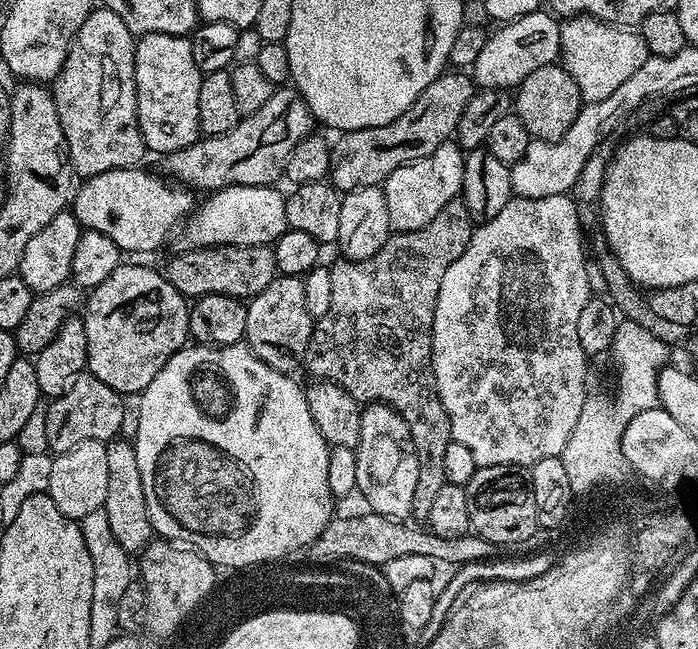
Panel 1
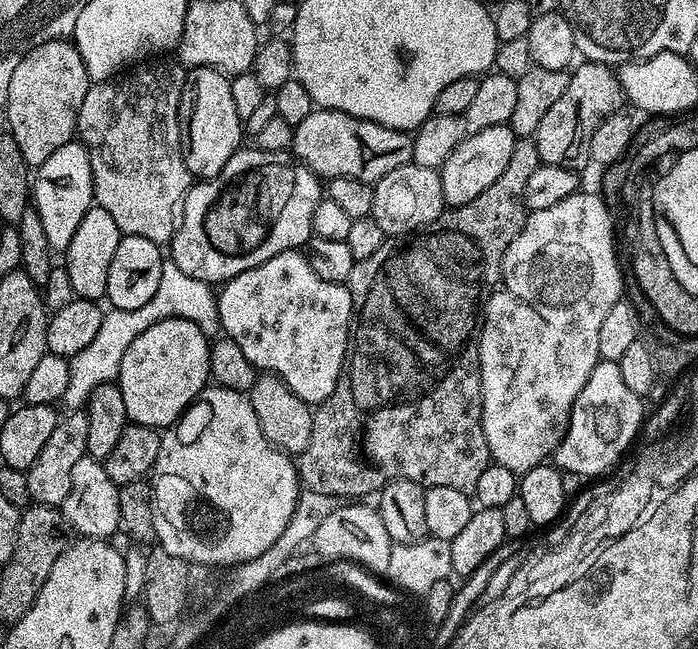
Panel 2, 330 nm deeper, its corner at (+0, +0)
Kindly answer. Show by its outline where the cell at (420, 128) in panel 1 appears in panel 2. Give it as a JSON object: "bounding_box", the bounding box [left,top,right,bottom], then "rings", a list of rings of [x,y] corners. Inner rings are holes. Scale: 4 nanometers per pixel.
{"bounding_box":[411,70,517,170],"rings":[[[497,70],[492,74],[493,76],[483,77],[480,80],[478,94],[474,94],[474,100],[470,102],[470,106],[466,106],[462,114],[442,114],[441,116],[433,114],[415,129],[412,136],[411,163],[439,170],[448,155],[470,134],[478,134],[478,130],[486,130],[486,126],[509,123],[516,98],[517,81]]]}

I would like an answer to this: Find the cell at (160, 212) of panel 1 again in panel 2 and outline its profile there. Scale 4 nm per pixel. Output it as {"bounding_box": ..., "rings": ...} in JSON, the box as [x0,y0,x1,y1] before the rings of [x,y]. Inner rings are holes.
{"bounding_box":[170,146,322,286],"rings":[[[241,146],[236,149],[235,154],[226,162],[226,166],[222,166],[222,170],[217,176],[209,180],[197,179],[192,187],[189,188],[188,193],[184,196],[184,203],[178,209],[178,223],[170,236],[170,249],[172,248],[170,263],[178,266],[178,270],[182,270],[182,274],[186,274],[190,278],[198,278],[207,284],[220,286],[223,285],[225,280],[234,278],[270,258],[274,258],[274,254],[303,249],[314,235],[312,219],[314,218],[314,210],[320,205],[322,199],[322,180],[321,177],[317,176],[315,172],[312,172],[304,164],[293,162],[291,159],[288,159],[289,161],[284,159],[288,158],[281,158],[275,152],[263,152],[261,148],[255,146],[249,146],[249,148]]]}

